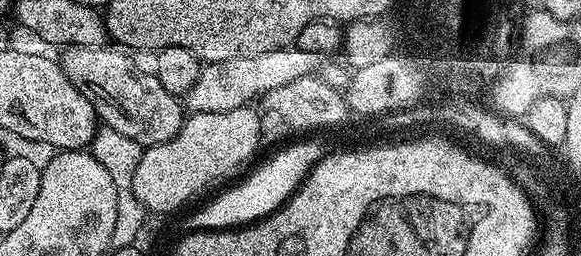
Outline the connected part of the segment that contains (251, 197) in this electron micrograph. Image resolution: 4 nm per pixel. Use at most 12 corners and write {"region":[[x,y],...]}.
{"region":[[294,142],[191,216],[194,232],[229,230],[273,214],[322,161]]}

